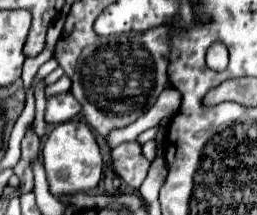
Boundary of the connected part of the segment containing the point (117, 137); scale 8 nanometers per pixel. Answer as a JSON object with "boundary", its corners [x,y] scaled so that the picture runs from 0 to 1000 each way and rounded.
{"boundary":[[[669,400],[638,409],[638,428],[615,447],[607,484],[599,484],[545,558],[529,558],[521,577],[506,577],[506,586],[490,586],[490,595],[475,595],[475,605],[444,605],[444,614],[420,623],[428,679],[444,688],[444,679],[459,679],[459,670],[475,670],[475,660],[490,660],[490,651],[521,651],[521,642],[529,642],[537,623],[553,623],[560,605],[607,586],[630,549],[669,540],[693,502],[700,502],[700,437],[693,437]]]}

